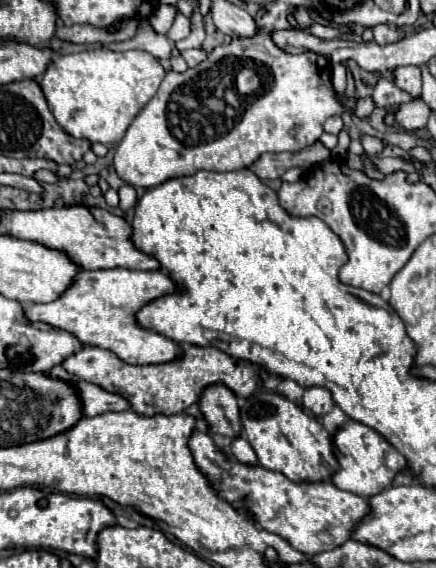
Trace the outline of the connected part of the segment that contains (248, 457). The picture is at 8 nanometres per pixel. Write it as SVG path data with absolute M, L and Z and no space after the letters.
M234 437L234 439L232 439L230 453L232 453L240 463L256 465L256 453L254 453L254 449L248 445L248 441L246 441L244 437Z

